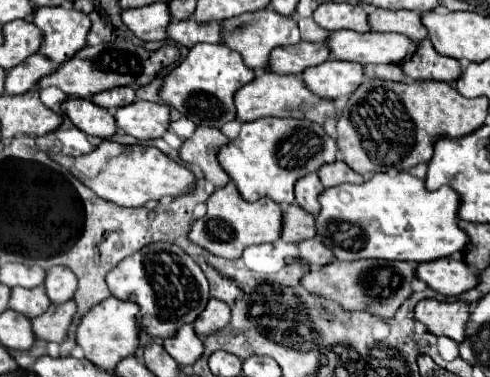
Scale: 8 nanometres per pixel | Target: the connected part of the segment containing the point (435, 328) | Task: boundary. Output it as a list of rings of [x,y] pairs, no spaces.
[[[424,299],[416,305],[414,319],[424,323],[428,333],[440,337],[450,337],[456,343],[464,341],[466,321],[470,317],[470,309],[464,301],[454,303],[440,303],[434,299]]]

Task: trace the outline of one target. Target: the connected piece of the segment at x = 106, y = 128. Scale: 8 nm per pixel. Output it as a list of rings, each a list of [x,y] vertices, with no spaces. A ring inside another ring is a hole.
[[[66,99],[62,103],[62,111],[86,135],[100,137],[100,139],[110,139],[118,131],[116,119],[110,115],[110,111],[108,109],[98,109],[98,105],[94,105],[92,101]]]

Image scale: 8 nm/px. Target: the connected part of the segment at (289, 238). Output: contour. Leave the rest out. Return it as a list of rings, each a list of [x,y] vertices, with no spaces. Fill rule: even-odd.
[[[288,205],[284,209],[284,231],[282,231],[282,241],[286,243],[300,243],[304,239],[316,237],[316,225],[314,217],[300,209],[298,205]]]

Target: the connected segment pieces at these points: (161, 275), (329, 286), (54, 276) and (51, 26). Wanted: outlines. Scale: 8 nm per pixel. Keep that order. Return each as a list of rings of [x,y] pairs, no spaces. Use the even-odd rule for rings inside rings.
[[[164,241],[150,243],[120,261],[120,265],[108,273],[106,283],[114,297],[138,303],[142,327],[154,339],[166,339],[182,325],[192,323],[210,299],[208,281],[202,269],[178,245]]]
[[[334,261],[318,271],[310,271],[302,285],[326,299],[334,299],[348,311],[368,311],[378,317],[394,317],[400,305],[412,295],[410,283],[416,279],[416,263],[400,261]]]
[[[52,267],[46,271],[46,279],[44,279],[44,287],[46,287],[46,295],[54,305],[62,305],[62,301],[68,301],[74,297],[74,289],[76,289],[76,277],[74,273],[70,273],[70,269],[66,267]]]
[[[40,7],[32,19],[44,33],[40,53],[56,65],[62,65],[86,47],[92,21],[86,13],[72,7]]]

